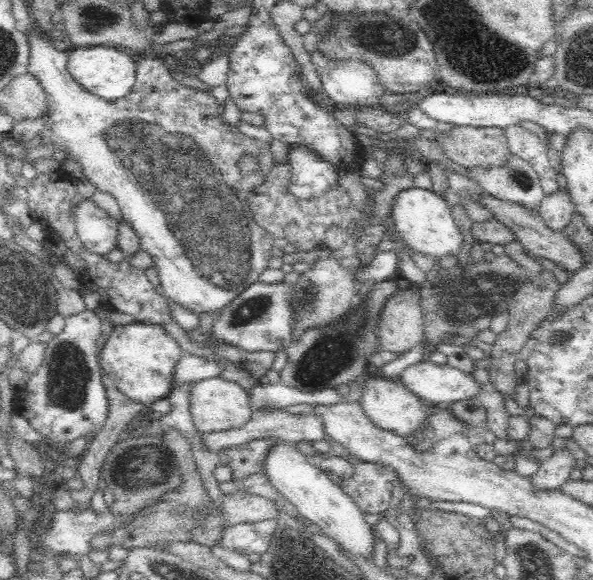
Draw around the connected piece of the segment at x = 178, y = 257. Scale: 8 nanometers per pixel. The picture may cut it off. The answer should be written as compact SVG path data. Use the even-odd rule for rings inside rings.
M35 21L24 34L28 41L26 73L36 77L46 95L46 122L38 136L42 144L64 150L67 158L76 158L83 180L90 180L98 192L111 194L118 201L122 219L138 236L143 252L154 259L160 290L178 305L192 309L200 316L209 312L218 315L271 264L273 237L269 236L251 216L246 200L254 186L263 184L275 164L271 144L230 131L222 118L211 92L187 87L170 75L163 58L138 55L134 69L136 80L131 91L122 98L108 102L84 91L66 68L67 51L57 51L51 37L46 37ZM252 157L255 170L246 174L243 162Z

